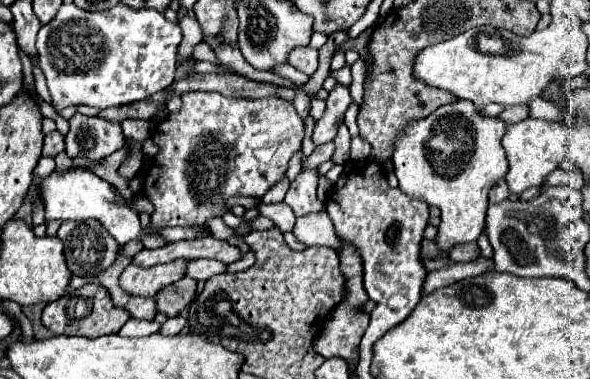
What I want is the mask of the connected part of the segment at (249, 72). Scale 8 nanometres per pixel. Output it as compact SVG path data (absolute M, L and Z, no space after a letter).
M221 44L221 46L214 50L214 53L222 64L232 67L240 75L244 75L257 82L268 82L287 88L297 88L296 84L269 71L255 70L246 62L236 46Z

